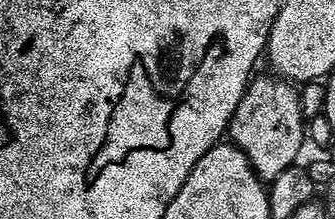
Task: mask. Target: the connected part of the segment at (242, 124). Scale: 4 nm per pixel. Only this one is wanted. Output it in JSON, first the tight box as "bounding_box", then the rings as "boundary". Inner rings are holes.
{"bounding_box":[230,74,305,182],"boundary":[[[274,74],[256,75],[231,119],[230,143],[249,158],[253,170],[264,182],[275,180],[300,163],[299,155],[303,152],[303,142],[305,144],[305,121],[299,94],[300,89],[294,83]]]}

